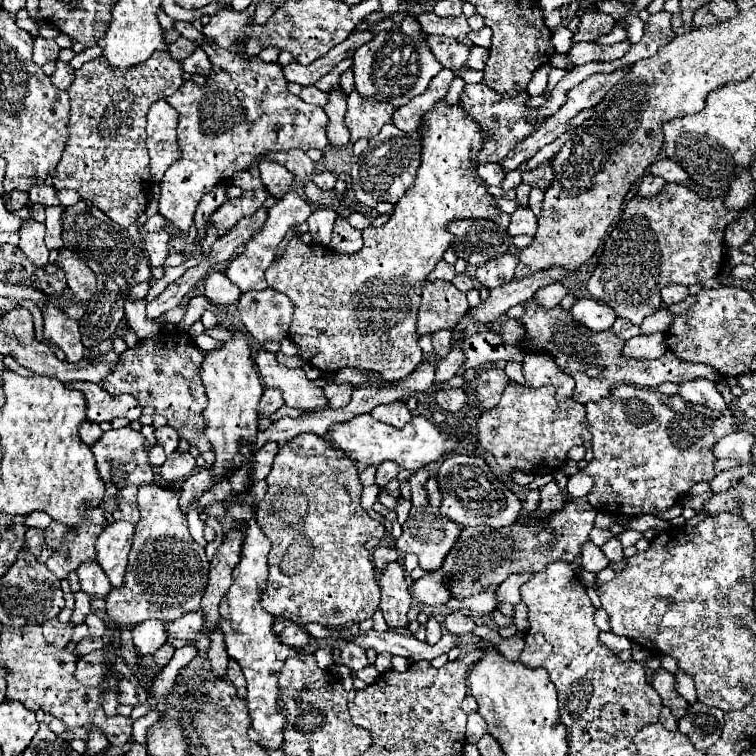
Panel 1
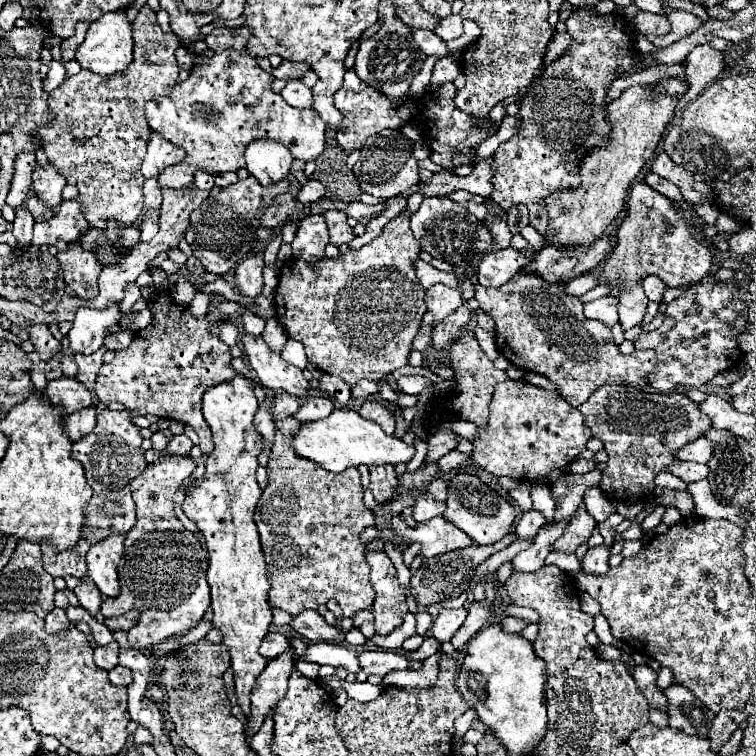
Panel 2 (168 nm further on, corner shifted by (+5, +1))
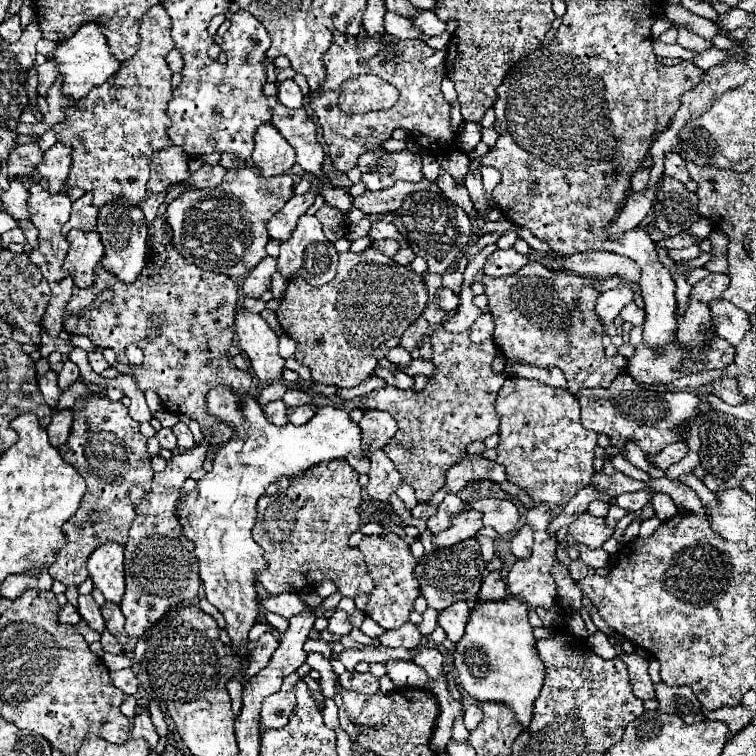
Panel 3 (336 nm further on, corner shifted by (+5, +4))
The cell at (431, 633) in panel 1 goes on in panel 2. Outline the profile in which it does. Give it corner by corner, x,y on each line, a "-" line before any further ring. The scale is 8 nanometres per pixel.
426,637
424,643
420,645
420,649
414,651
414,653
408,653
407,658
412,659
412,661
424,661
424,659
428,659
430,655
434,655
438,649
440,649
440,643
438,643
434,637

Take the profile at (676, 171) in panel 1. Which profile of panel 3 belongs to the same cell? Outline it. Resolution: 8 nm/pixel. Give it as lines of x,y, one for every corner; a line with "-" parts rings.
670,152
664,162
664,176
670,176
682,184
690,182
690,174
686,170
686,162
678,152

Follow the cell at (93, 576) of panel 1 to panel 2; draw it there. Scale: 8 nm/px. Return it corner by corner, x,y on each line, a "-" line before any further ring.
80,583
74,589
74,593
76,593
78,601
80,601
80,607
84,607
92,617
98,617
102,597
100,597
100,591
94,587
94,583

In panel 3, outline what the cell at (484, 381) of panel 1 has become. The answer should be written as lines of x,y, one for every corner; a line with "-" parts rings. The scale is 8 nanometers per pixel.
438,328
432,336
432,358
436,374
420,394
414,390
400,390
386,386
362,398
364,410
386,410
398,422
394,440
384,446
384,454
392,460
402,480
416,490
418,502
426,502
444,486
446,470
456,464
466,446
474,440
484,440
498,432
498,418
494,412
494,400
508,378
508,372
496,372
492,360
498,356
498,348
492,340
474,344
470,332
448,332

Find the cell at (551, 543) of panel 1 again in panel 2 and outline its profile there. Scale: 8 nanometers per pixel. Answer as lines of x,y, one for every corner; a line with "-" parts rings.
580,505
576,515
572,517
572,521
568,523
564,535
554,543
552,549
562,551
562,553
574,553
582,543
586,543
592,537
594,527
596,527
594,517
590,517
586,507

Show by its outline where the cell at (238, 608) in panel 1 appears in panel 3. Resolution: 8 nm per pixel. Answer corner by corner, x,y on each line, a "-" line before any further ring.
214,386
206,396
206,408
214,420
232,426
234,436
216,450
214,468
180,500
178,518
186,536
196,546
206,598
222,612
232,650
246,660
248,632
260,612
256,574
266,566
264,552
252,538
258,498
264,496
268,484
276,482
280,476
300,476
314,464
344,460
350,452
358,458
366,458
368,450
362,446
362,428
352,422
350,414
342,408
322,406
304,426
292,426
290,422
274,426
264,418
264,412
250,394
238,394
228,386

